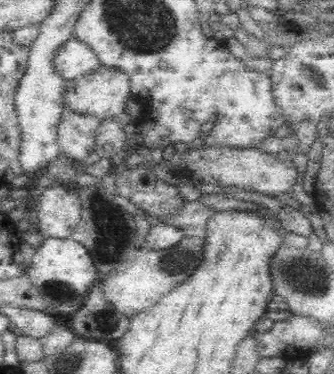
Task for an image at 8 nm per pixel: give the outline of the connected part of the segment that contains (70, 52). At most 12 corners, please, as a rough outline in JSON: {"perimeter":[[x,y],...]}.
{"perimeter":[[74,38],[56,69],[68,81],[103,68],[96,52]]}

